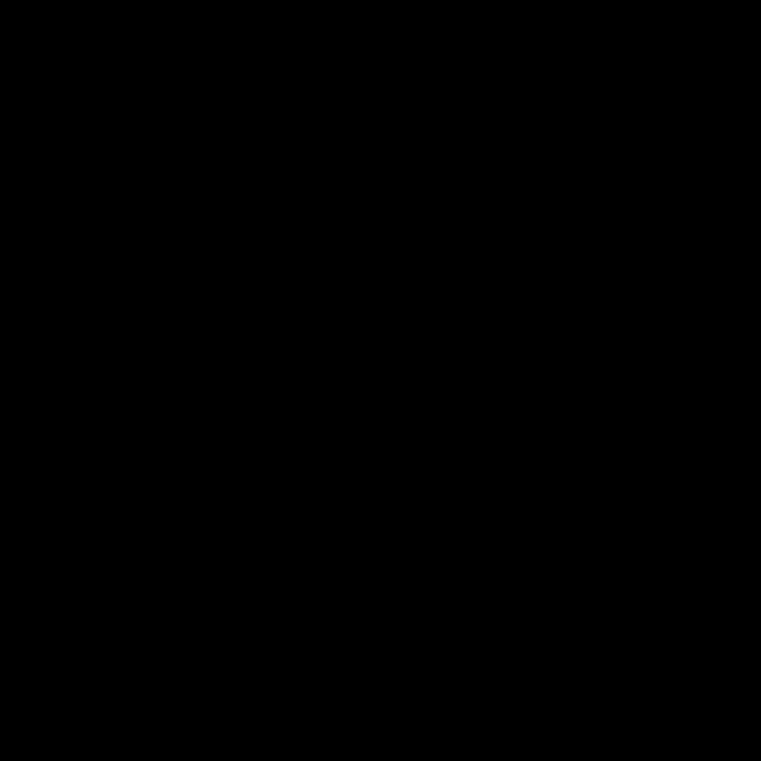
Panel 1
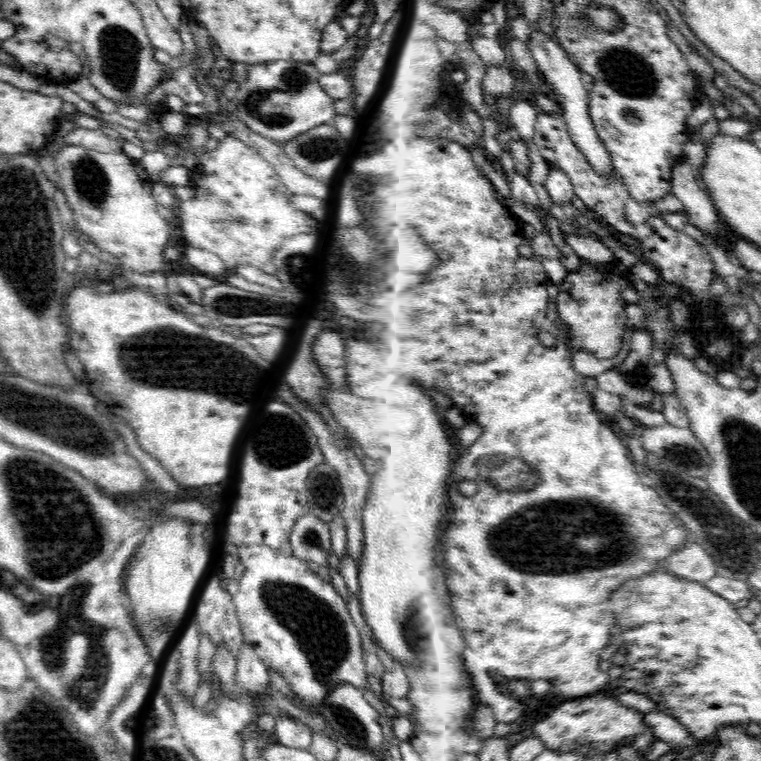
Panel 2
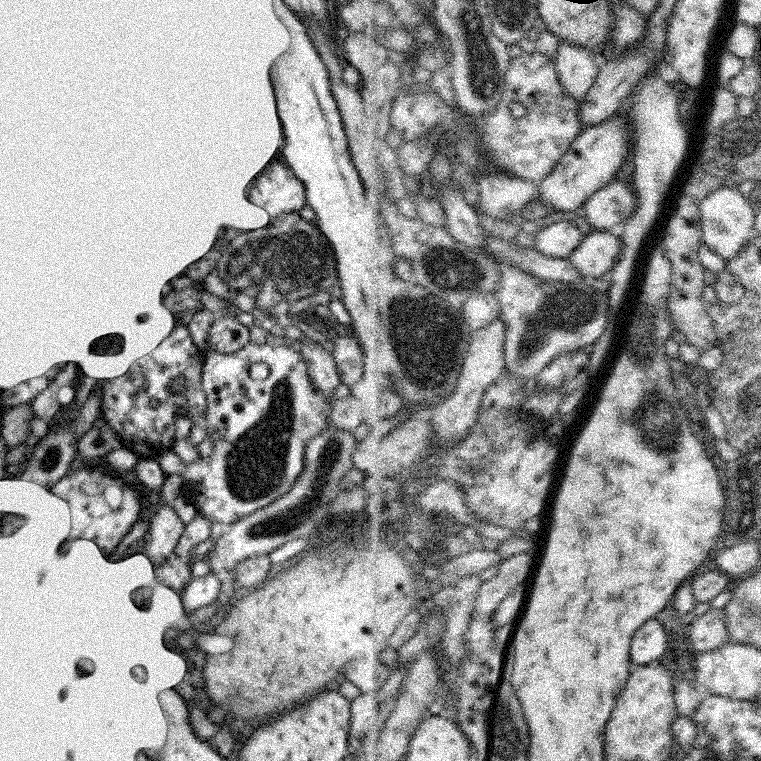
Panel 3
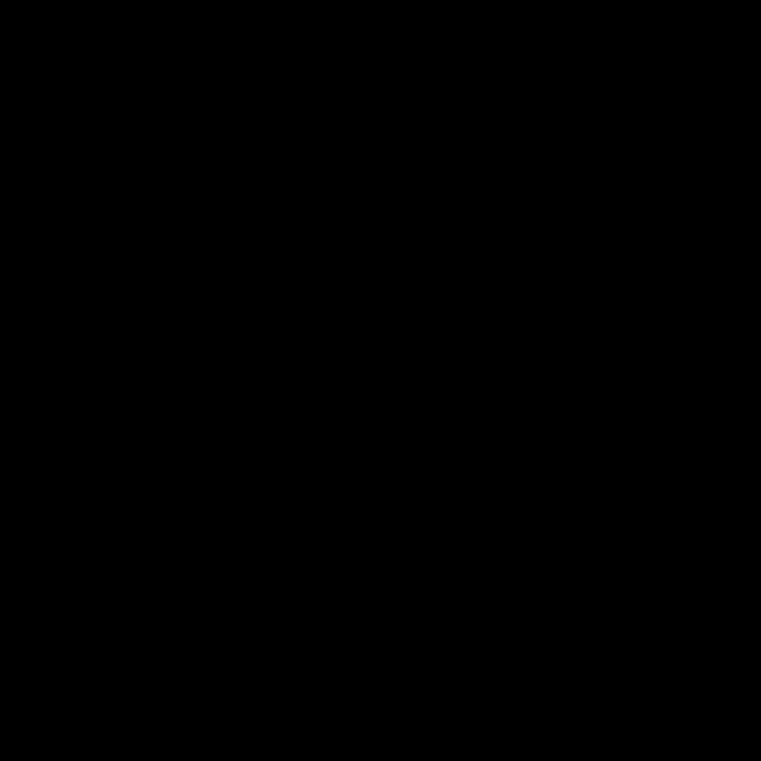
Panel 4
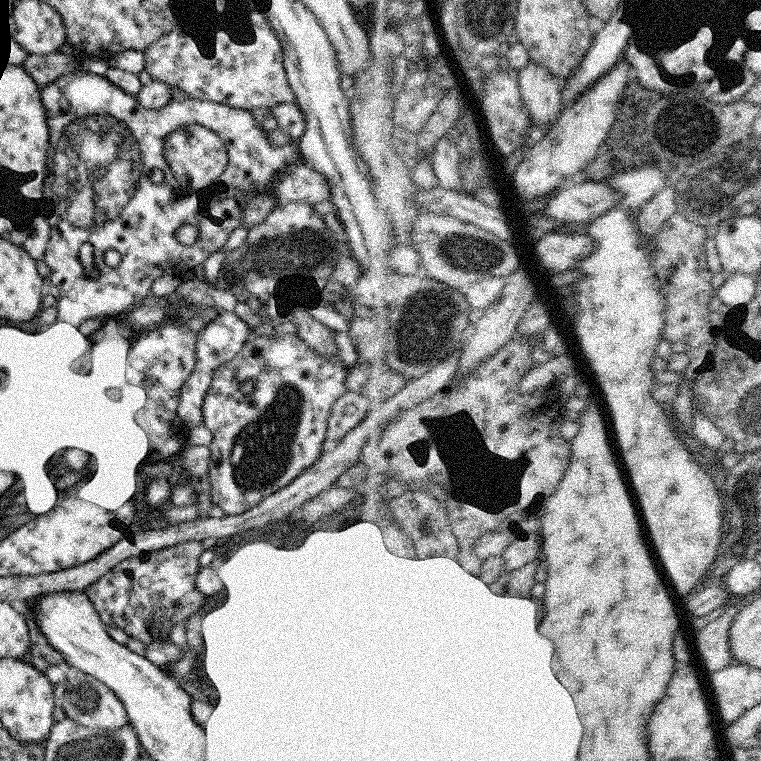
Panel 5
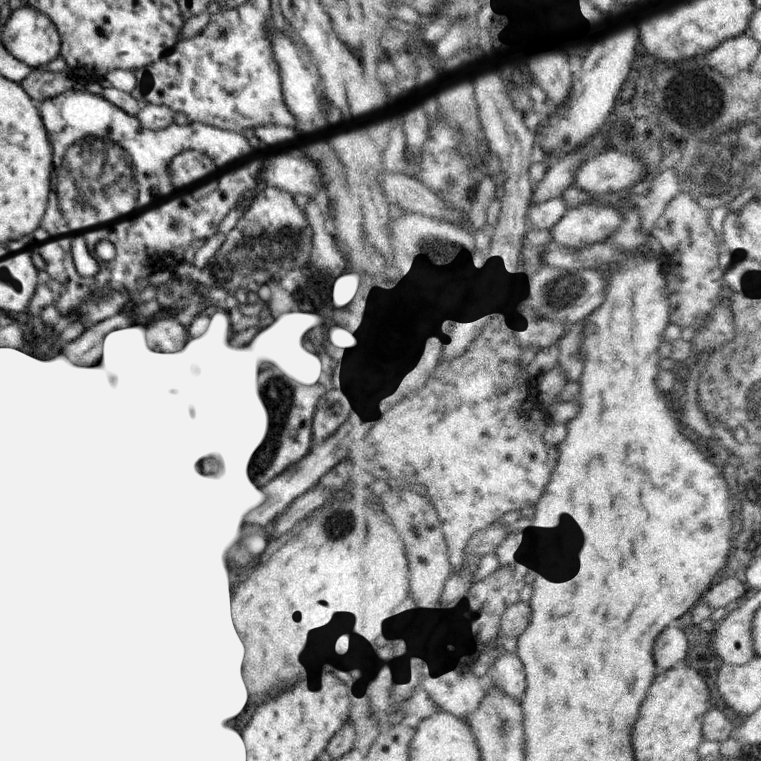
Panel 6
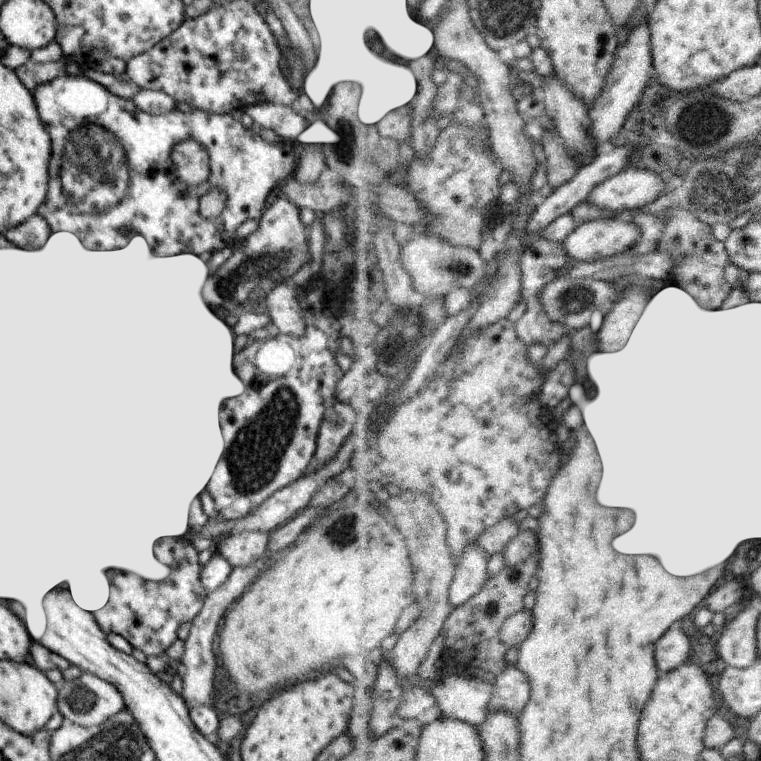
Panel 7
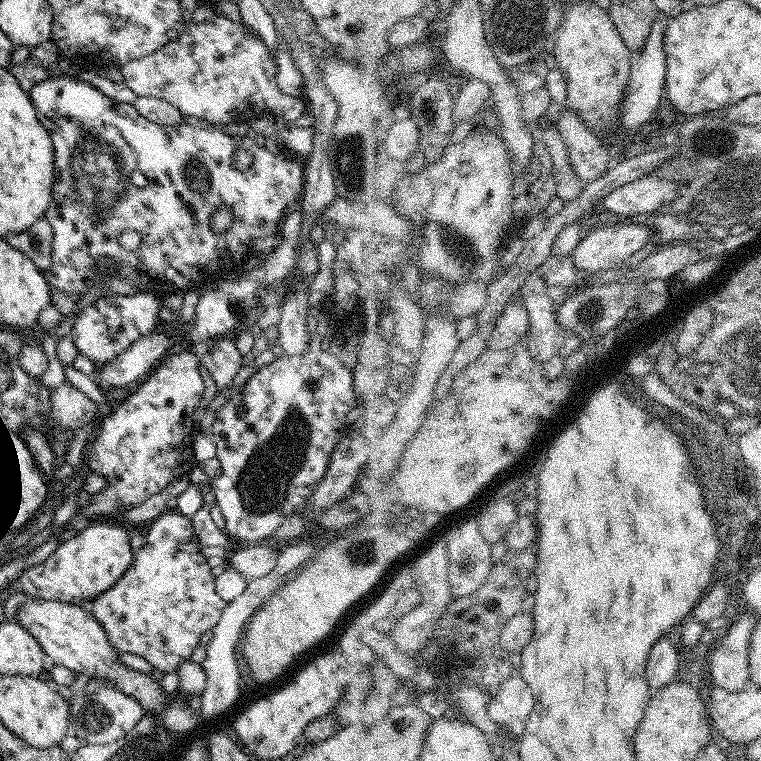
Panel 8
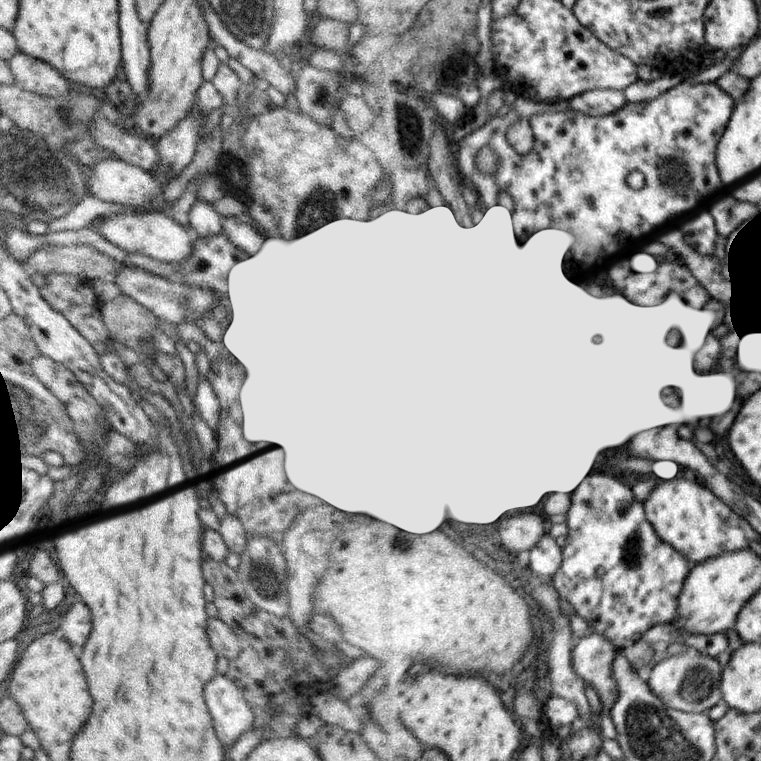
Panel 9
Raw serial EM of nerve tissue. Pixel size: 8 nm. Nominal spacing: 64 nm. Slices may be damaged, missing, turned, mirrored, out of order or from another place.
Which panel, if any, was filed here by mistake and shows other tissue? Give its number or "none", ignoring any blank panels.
2

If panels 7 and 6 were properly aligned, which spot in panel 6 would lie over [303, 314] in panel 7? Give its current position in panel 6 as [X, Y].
[299, 302]

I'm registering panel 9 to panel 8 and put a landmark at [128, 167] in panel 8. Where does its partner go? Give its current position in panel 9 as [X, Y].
[644, 168]

